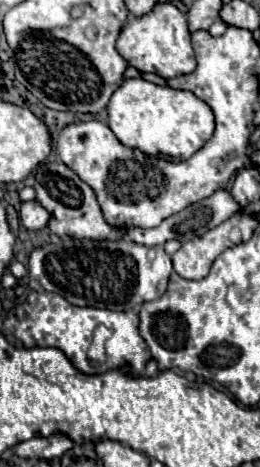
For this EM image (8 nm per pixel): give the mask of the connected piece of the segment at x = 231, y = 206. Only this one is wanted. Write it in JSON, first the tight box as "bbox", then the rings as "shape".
{"bbox":[124,190,240,246],"shape":[[[218,190],[214,192],[210,198],[206,200],[200,200],[188,208],[184,208],[182,212],[166,218],[160,226],[156,228],[150,228],[150,230],[142,230],[142,228],[124,228],[126,236],[138,244],[144,244],[144,246],[158,246],[158,244],[164,244],[166,240],[180,240],[180,242],[188,242],[196,236],[202,236],[206,230],[212,230],[214,226],[222,224],[224,220],[228,220],[230,216],[234,216],[236,212],[240,212],[240,204],[234,200],[234,196],[230,196],[228,190]]]}

